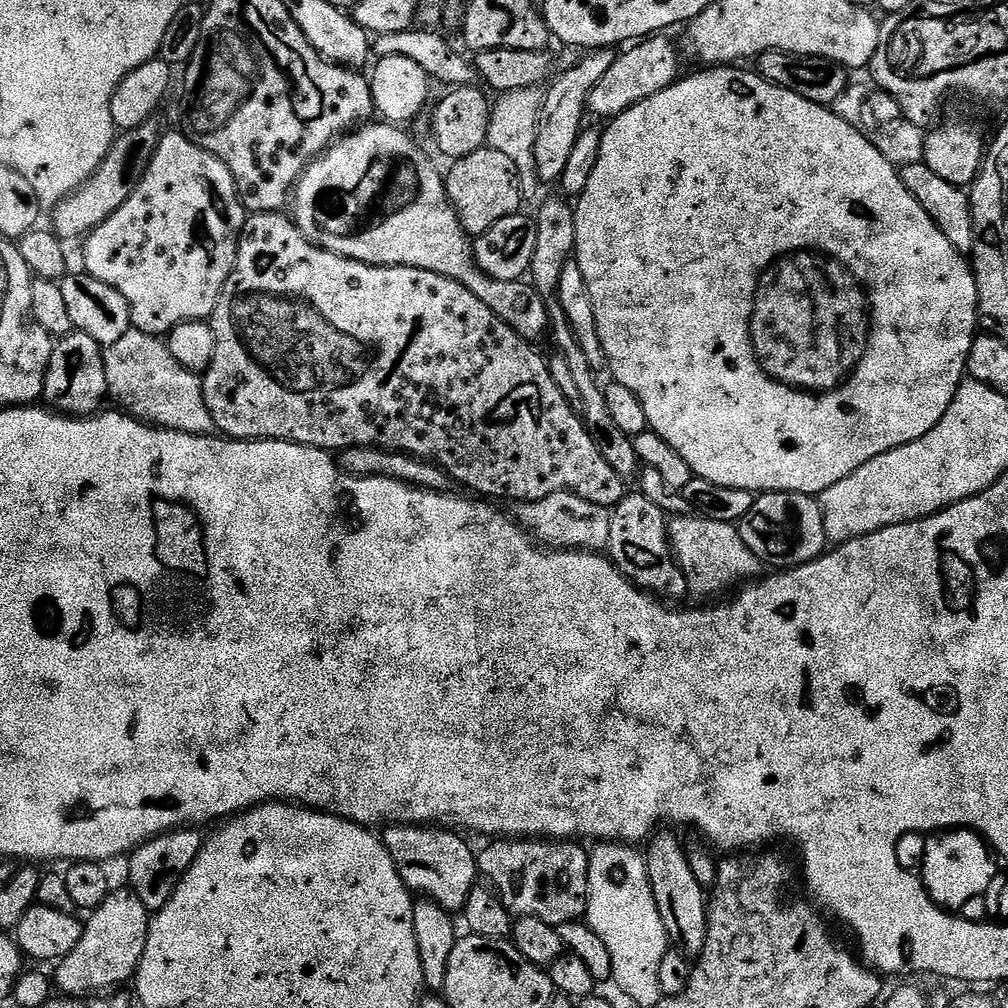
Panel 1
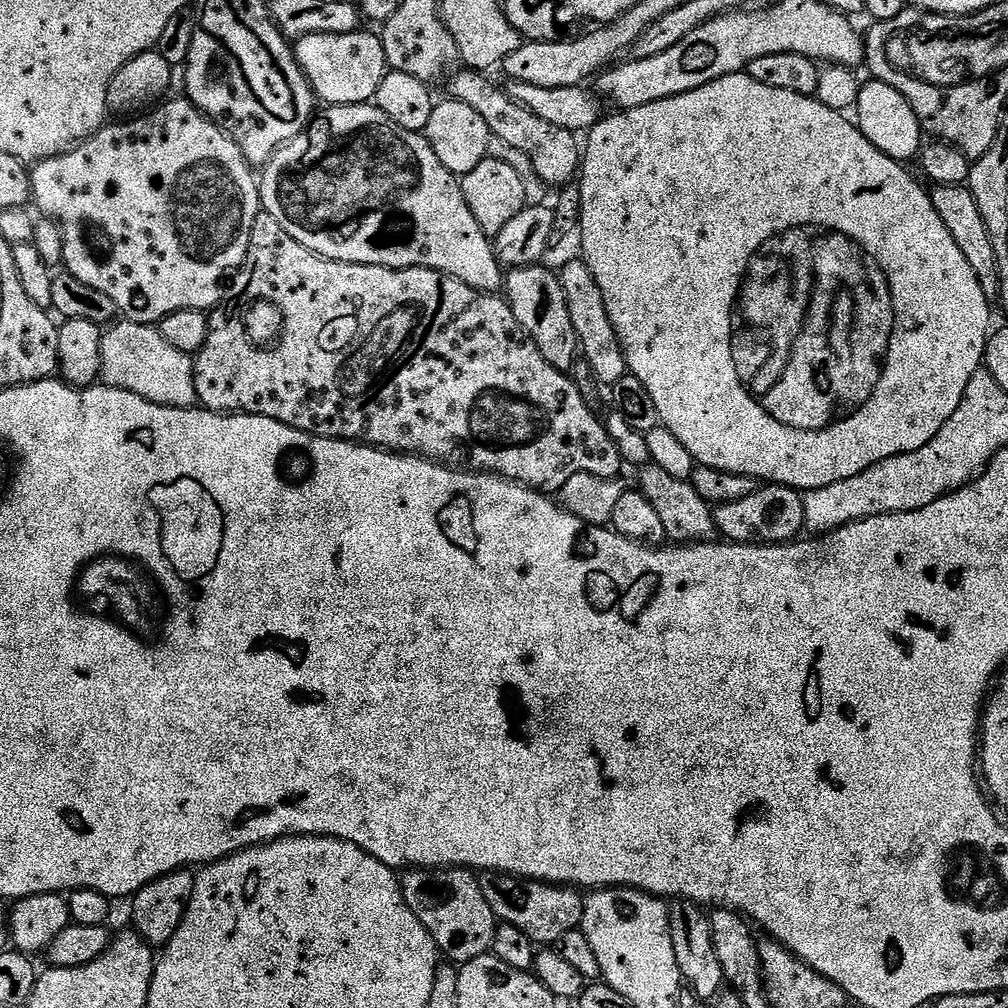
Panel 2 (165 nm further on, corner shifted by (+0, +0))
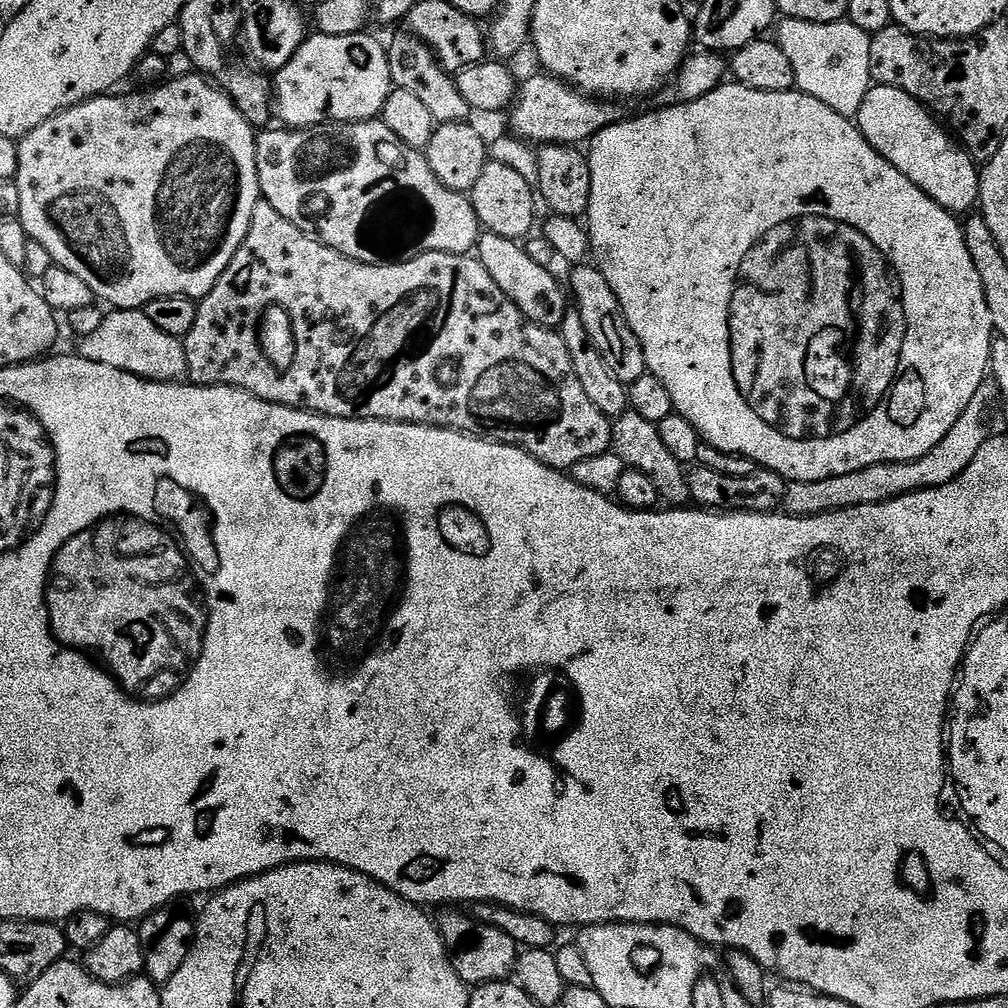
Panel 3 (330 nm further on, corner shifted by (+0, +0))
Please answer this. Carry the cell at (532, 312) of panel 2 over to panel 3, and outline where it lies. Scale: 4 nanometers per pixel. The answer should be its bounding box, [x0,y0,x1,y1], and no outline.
[474,232,570,330]

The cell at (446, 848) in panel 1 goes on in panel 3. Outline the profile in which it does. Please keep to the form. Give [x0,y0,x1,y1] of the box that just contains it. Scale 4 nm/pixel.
[438,910,518,986]

